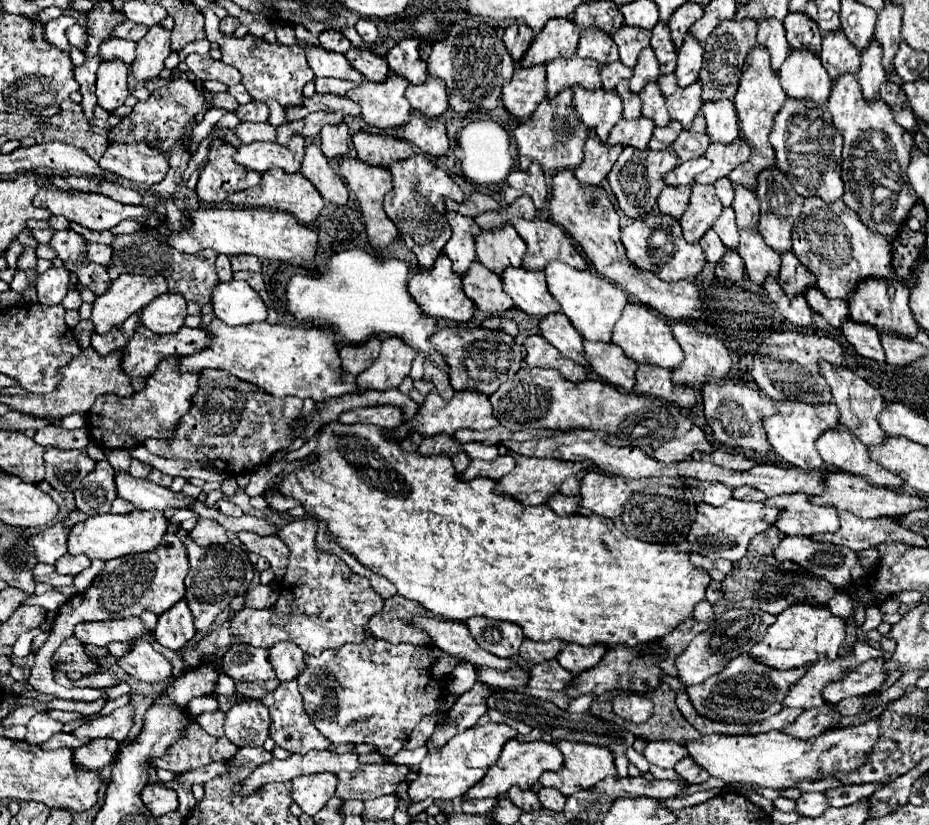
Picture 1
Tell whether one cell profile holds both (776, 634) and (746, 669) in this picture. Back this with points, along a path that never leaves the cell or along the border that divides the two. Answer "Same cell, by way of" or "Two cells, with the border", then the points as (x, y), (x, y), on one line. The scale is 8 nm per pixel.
Two cells, with the border (749, 652), (749, 655), (752, 656), (752, 659), (756, 659), (757, 663), (765, 664), (765, 667), (777, 668), (777, 671), (800, 668)

